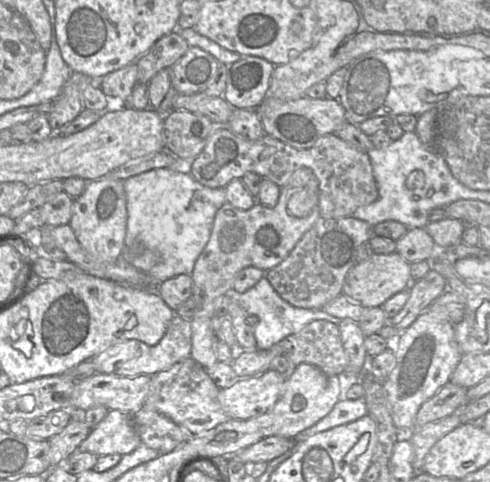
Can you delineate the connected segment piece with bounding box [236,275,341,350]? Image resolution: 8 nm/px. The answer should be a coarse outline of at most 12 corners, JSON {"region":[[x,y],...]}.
{"region":[[265,275],[236,295],[257,316],[257,347],[270,349],[313,321],[341,319],[323,309],[291,305]]}

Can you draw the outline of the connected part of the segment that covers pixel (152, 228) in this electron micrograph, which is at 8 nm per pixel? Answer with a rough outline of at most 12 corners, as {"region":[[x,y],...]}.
{"region":[[159,168],[124,180],[130,264],[191,275],[226,187]]}

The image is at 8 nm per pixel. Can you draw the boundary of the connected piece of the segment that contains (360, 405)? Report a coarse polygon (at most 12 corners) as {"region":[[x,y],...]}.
{"region":[[364,397],[340,399],[316,424],[295,441],[367,415]]}

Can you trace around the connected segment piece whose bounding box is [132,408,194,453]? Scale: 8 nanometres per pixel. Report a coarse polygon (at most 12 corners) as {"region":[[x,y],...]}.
{"region":[[143,408],[132,414],[142,444],[171,452],[188,439],[169,417]]}

